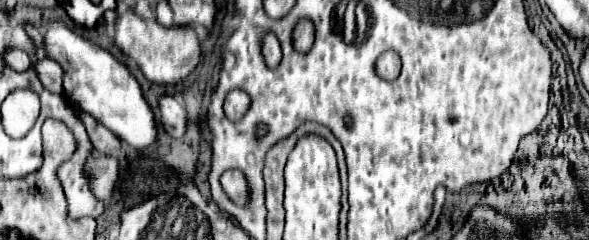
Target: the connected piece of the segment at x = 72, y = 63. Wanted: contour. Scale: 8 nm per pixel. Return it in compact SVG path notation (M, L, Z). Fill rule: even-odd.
M50 22L46 32L46 54L48 58L60 62L64 70L64 96L68 96L78 110L92 114L134 150L150 148L158 140L158 124L154 112L142 96L140 84L110 52L74 34L62 22Z

